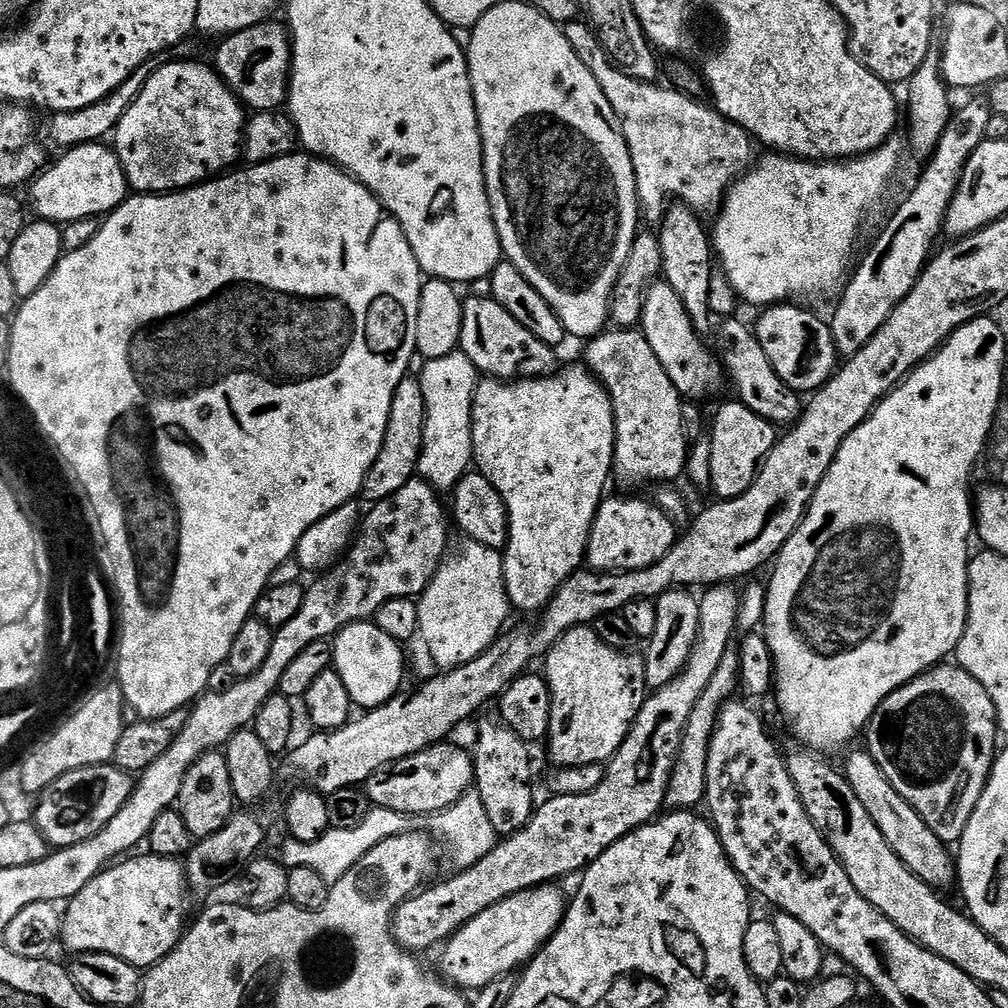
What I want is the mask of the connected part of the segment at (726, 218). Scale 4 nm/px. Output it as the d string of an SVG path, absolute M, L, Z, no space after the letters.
M772 154L759 164L760 161L745 172L724 197L716 232L714 228L714 252L719 267L724 267L722 275L737 297L748 304L775 306L791 301L799 292L839 297L854 264L852 251L856 248L856 235L866 224L864 208L872 208L872 164L851 164L848 158L839 162L813 162L803 158L777 158Z

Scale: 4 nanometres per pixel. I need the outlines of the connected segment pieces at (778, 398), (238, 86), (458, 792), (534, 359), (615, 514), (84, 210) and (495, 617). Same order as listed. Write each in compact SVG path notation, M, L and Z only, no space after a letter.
M728 318L723 321L724 329L720 332L718 356L730 380L736 383L736 388L740 391L739 399L750 410L754 410L760 416L765 416L777 426L795 424L802 415L801 393L788 388L786 382L778 378L774 366L770 366L770 358L766 358L758 342L755 331L749 325L747 328L742 321L736 319Z
M283 23L256 24L219 41L214 67L248 110L280 110L286 104L286 70L292 67L292 46Z
M441 742L370 774L366 795L375 807L385 808L390 814L428 818L468 795L475 778L471 755L455 748L452 742Z
M469 295L463 301L462 334L459 351L465 352L477 373L497 380L534 380L557 371L557 349L542 342L522 326L511 314L506 314L498 301L487 296Z
M605 499L592 523L586 564L598 572L637 572L658 562L676 545L678 531L673 517L655 503L644 500Z
M107 143L79 144L63 153L61 160L47 165L31 181L32 208L42 220L51 220L61 226L70 220L81 220L87 216L97 218L114 211L130 195L128 179L122 162Z
M465 539L463 543L457 552L449 551L440 561L440 569L428 583L427 590L421 592L418 597L418 636L421 641L424 639L433 662L440 670L460 668L466 662L481 656L505 631L504 623L508 620L508 612L510 613L508 591L504 585L503 555L495 548L487 548L473 540Z

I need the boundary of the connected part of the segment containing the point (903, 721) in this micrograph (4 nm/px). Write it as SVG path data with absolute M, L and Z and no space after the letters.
M941 662L909 684L895 688L868 721L867 736L866 750L874 762L878 762L882 774L890 778L890 786L910 802L943 844L959 845L966 822L970 822L970 814L974 814L978 806L978 798L988 784L988 775L998 755L996 707L985 688L966 669L952 662Z

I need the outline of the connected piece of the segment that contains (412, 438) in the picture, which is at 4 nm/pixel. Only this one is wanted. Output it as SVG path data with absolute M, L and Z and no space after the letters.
M407 376L404 377L402 382L399 383L398 389L394 392L394 401L391 402L390 406L390 416L387 419L387 426L386 426L386 434L383 436L382 442L382 450L379 451L378 457L374 460L374 466L371 467L371 470L367 472L367 476L364 479L363 486L361 488L361 499L366 500L368 504L373 504L378 501L385 500L390 494L397 493L398 490L402 489L402 487L406 486L406 482L412 480L419 469L420 463L420 456L421 456L421 448L424 445L424 432L425 432L425 395L422 394L421 384L419 379L414 376Z

